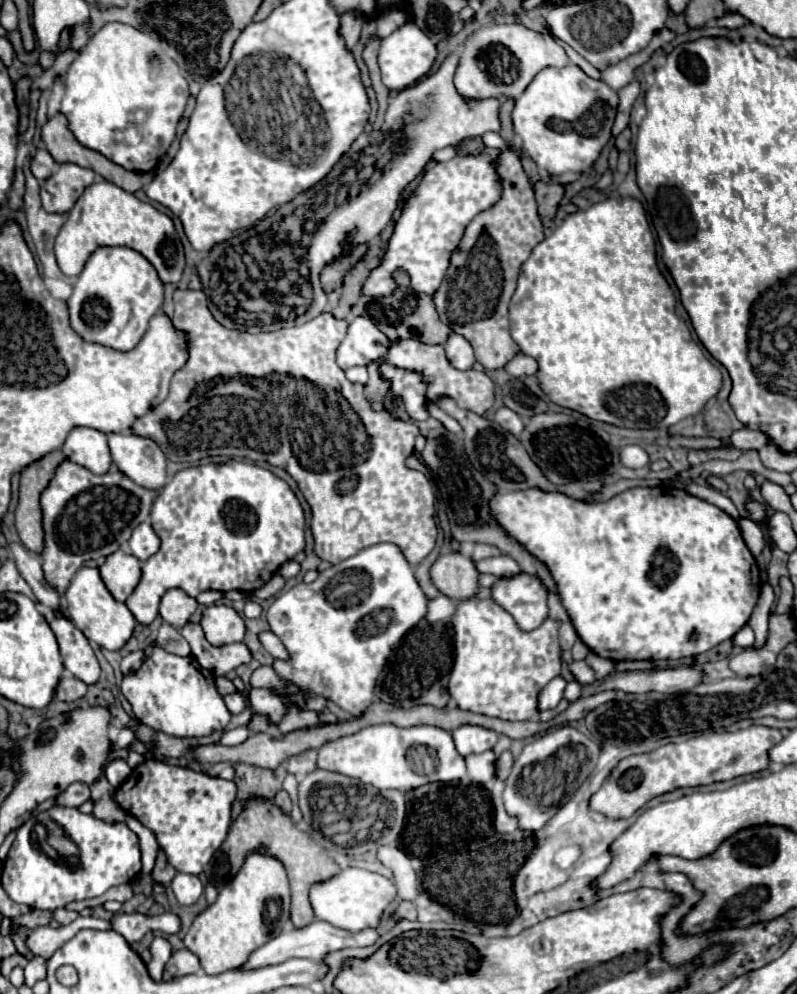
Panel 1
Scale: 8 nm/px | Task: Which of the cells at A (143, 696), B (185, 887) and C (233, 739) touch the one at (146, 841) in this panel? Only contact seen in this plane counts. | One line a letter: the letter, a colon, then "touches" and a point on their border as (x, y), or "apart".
A: apart
B: apart
C: apart

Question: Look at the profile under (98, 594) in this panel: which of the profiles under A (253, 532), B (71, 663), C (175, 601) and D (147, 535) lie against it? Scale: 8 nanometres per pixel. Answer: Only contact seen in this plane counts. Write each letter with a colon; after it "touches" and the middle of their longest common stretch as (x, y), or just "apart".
A: touches (130, 612)
B: touches (78, 629)
C: apart
D: apart

